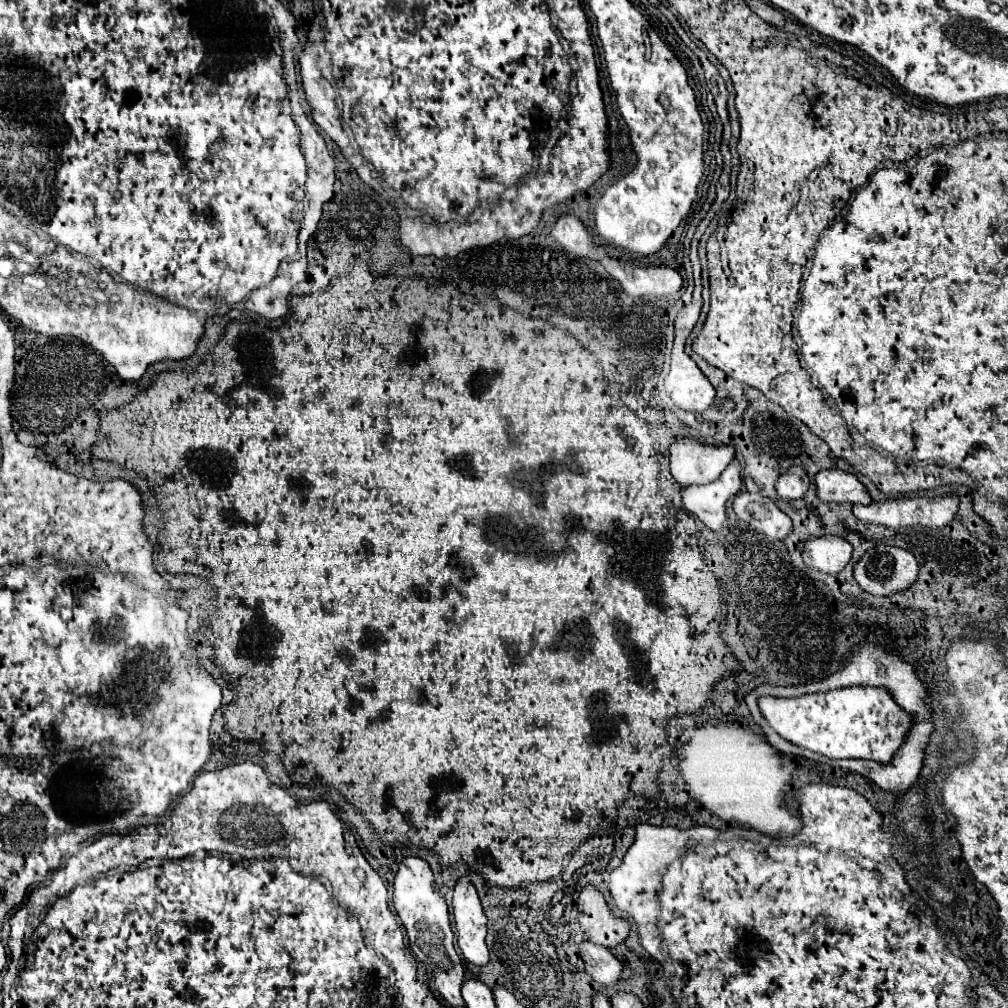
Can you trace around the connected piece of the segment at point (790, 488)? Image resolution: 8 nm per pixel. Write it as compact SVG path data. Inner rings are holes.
M788 468L788 472L782 472L776 480L776 492L780 498L792 502L806 494L810 486L810 478L804 472L804 468Z

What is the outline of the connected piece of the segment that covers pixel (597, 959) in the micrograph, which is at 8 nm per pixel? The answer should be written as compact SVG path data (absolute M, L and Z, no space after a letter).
M590 940L580 944L580 952L586 964L586 972L592 976L594 984L600 988L612 988L622 972L620 960L608 948L592 944Z

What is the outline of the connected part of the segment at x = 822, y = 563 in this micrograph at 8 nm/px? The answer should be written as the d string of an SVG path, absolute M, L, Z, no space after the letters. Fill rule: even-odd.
M818 536L804 540L802 558L808 566L826 574L840 572L852 556L852 546L840 536Z

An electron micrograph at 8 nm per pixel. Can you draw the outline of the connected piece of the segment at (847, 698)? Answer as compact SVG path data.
M848 686L798 698L760 696L758 706L768 724L780 736L796 746L810 748L828 758L852 756L890 764L912 728L912 716L894 702L886 688L876 686Z

